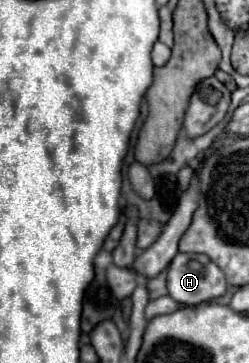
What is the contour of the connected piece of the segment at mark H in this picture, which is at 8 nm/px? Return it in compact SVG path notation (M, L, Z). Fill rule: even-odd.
M178 253L168 267L168 293L184 305L208 303L226 293L226 277L206 255Z

